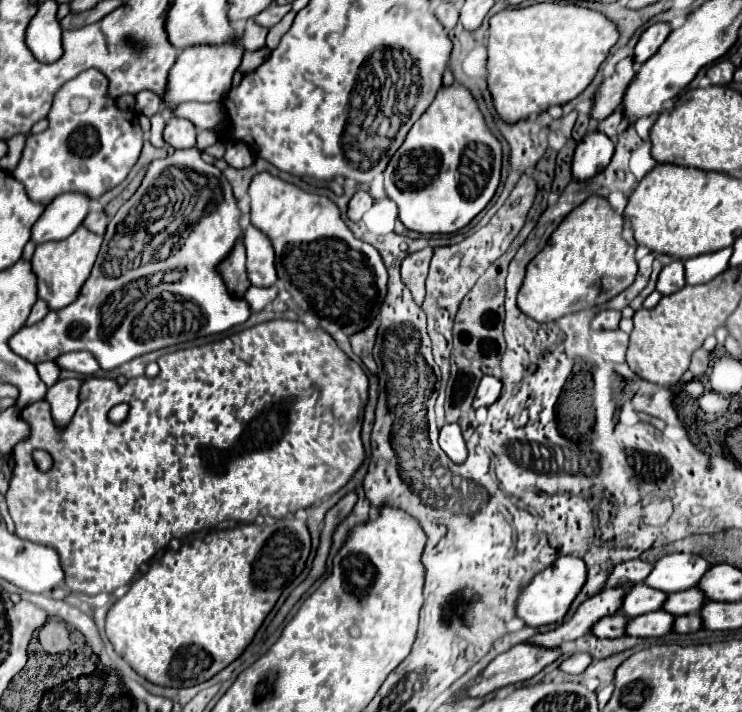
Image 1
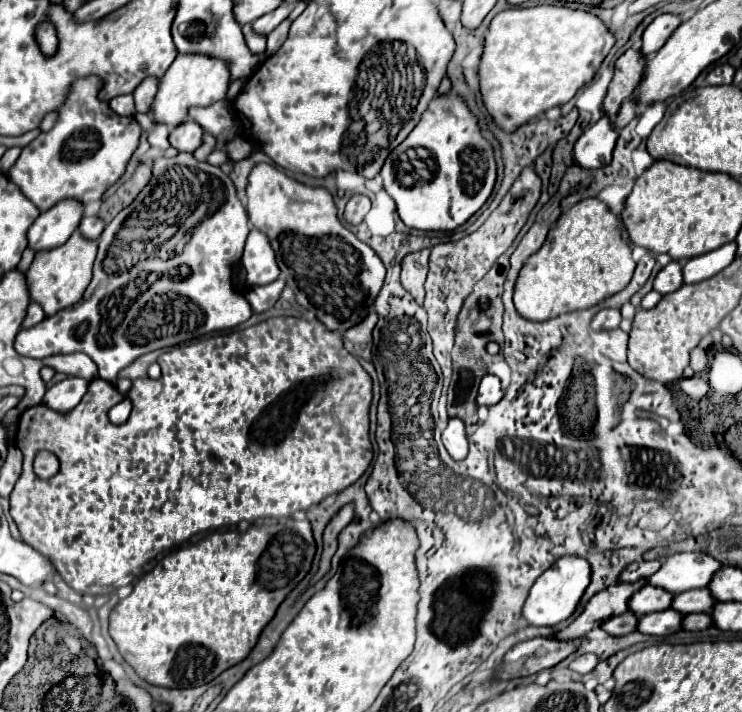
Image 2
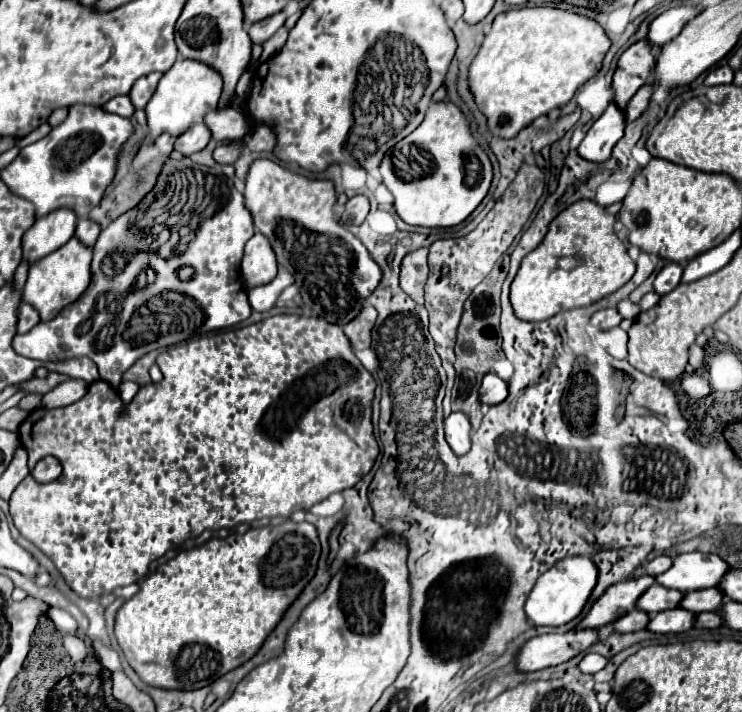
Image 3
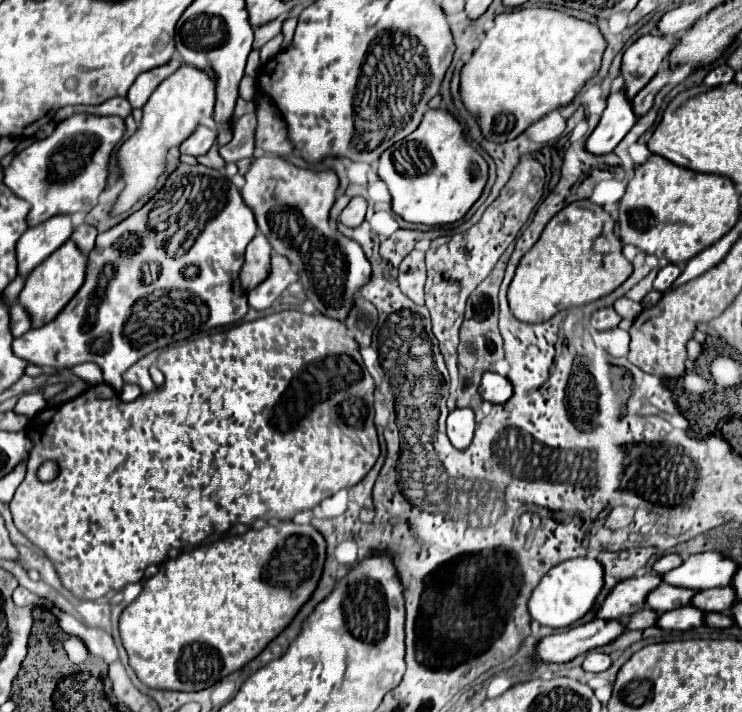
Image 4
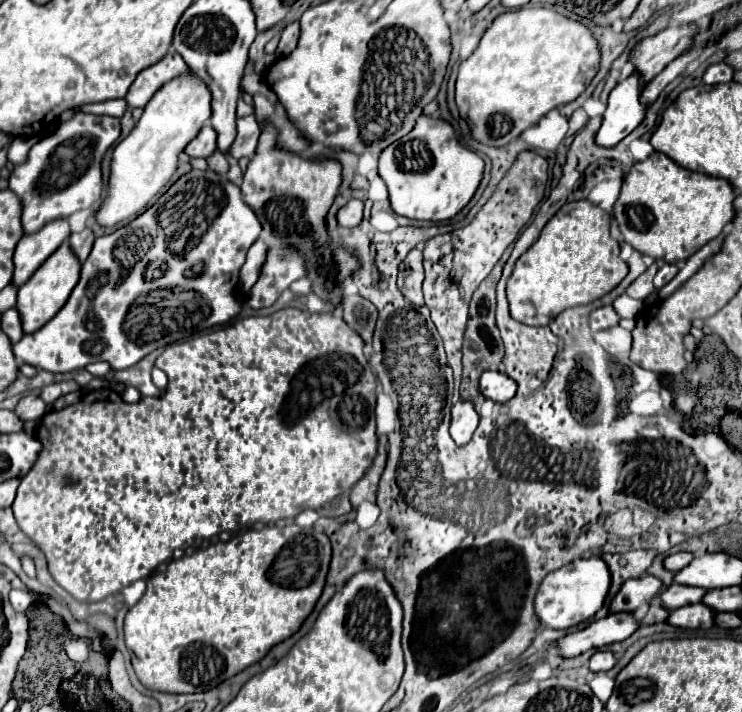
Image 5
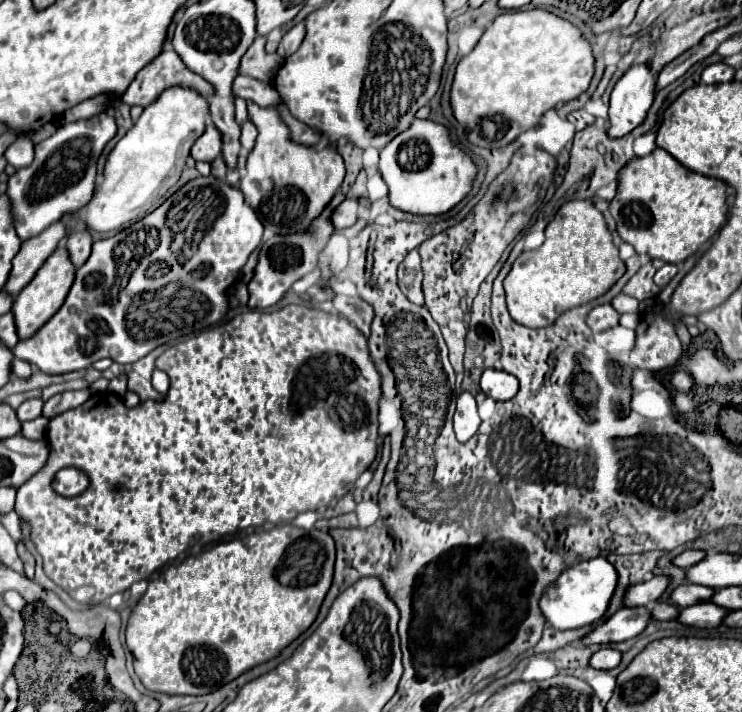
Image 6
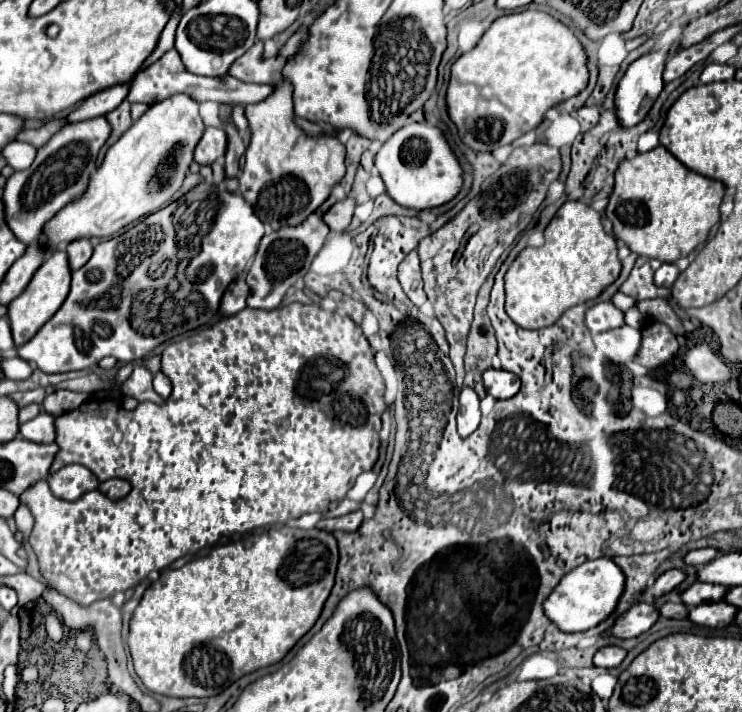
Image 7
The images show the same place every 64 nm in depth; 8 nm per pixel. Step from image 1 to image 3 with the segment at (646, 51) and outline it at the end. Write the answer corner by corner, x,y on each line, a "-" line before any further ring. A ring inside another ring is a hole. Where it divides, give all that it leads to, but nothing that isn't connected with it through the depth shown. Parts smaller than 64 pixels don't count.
678,6
672,10
666,10
660,14
652,24
648,32
648,40
654,42
656,46
662,46
670,40
674,40
680,30
696,16
700,14
700,6

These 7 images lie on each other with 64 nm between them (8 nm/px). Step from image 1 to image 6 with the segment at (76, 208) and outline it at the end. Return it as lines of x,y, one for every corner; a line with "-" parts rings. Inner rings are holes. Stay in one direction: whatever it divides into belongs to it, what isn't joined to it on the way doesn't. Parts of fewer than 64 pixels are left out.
56,222
36,238
22,242
20,254
16,254
16,258
12,260
12,270
10,270
8,282
4,284
4,292
10,296
20,294
20,290
34,278
42,262
56,250
58,242
64,236
66,236
66,226
62,222

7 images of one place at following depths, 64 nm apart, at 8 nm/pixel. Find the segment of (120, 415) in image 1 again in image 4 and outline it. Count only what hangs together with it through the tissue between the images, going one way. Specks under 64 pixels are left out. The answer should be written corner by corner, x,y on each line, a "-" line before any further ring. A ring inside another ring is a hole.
124,384
119,396
122,401
130,402
137,399
141,394
142,391
139,386
136,386
135,384

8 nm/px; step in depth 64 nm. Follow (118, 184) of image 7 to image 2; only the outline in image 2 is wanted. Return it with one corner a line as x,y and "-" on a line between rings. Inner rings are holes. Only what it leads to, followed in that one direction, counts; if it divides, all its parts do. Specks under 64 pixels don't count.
178,54
168,72
160,78
158,84
158,94
152,102
150,116
154,124
166,124
168,128
176,128
182,122
190,118
190,108
192,106
210,106
218,100
222,100
228,92
228,68
224,62
216,58
204,58
200,54

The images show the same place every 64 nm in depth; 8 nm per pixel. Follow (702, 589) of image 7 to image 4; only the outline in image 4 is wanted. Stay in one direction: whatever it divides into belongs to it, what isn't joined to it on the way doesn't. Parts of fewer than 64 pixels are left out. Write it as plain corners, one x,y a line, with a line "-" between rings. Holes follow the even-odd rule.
662,582
662,586
652,590
652,594
648,596
648,606
652,610
656,610
658,614
660,612
668,612
668,610
674,610
676,606
692,604
694,594
696,594
696,590
676,588
676,586
670,586
670,584

